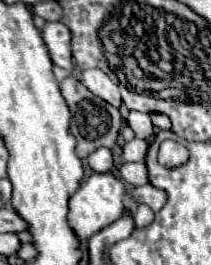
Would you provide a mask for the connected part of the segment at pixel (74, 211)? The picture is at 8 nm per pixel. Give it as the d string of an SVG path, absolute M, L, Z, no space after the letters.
M111 172L89 176L69 200L69 224L71 224L73 232L77 234L77 238L87 240L93 234L97 234L99 230L103 230L105 226L119 220L125 212L123 196L125 196L125 186Z

